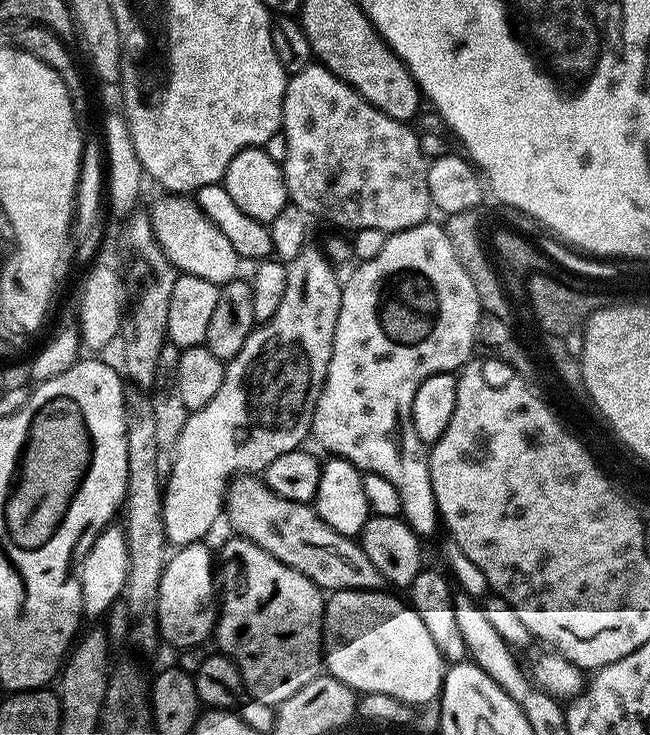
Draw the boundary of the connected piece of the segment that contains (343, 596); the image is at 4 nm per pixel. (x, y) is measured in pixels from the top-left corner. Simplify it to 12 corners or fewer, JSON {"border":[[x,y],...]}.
{"border":[[380,590],[334,592],[327,675],[360,694],[433,703],[444,655]]}

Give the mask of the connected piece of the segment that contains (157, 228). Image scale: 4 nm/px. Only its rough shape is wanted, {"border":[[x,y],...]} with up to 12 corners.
{"border":[[187,195],[150,207],[152,229],[177,273],[221,286],[240,255]]}

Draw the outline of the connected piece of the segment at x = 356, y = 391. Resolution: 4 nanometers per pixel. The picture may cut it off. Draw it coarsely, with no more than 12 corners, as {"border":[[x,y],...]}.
{"border":[[444,224],[391,233],[340,293],[311,439],[441,527],[418,386],[482,315]]}

